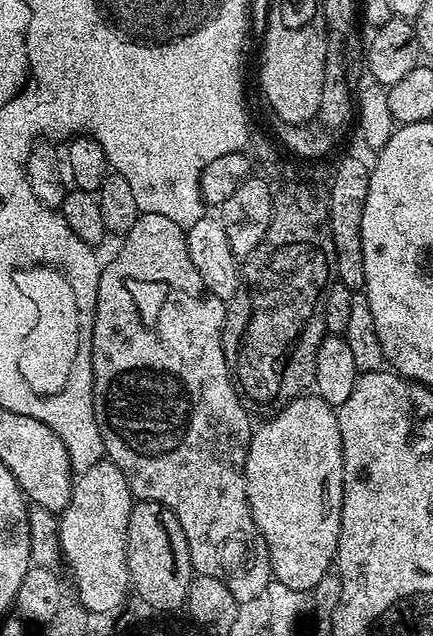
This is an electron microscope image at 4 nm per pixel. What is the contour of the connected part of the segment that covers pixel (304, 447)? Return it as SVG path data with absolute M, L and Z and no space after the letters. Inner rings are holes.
M300 396L290 399L286 404L278 407L279 411L268 422L263 422L254 427L251 435L251 443L247 445L247 459L243 475L247 485L247 499L253 520L269 548L269 560L271 561L271 573L274 581L281 584L289 584L289 588L314 591L317 580L325 576L325 572L332 569L339 553L339 533L341 532L341 508L343 507L343 445L341 444L341 428L339 427L339 415L336 407L330 406L326 400L318 396Z

